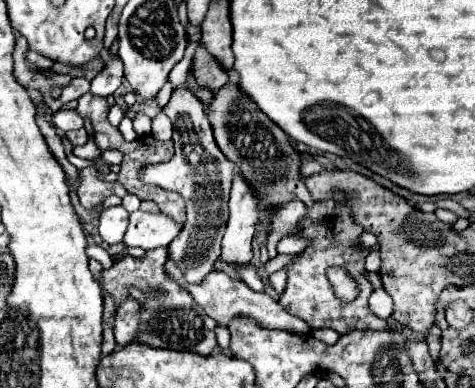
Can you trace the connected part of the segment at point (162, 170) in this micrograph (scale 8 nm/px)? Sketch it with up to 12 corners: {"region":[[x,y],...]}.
{"region":[[185,84],[163,112],[175,156],[141,166],[145,184],[183,196],[169,256],[201,282],[221,254],[235,164],[217,148]]}

